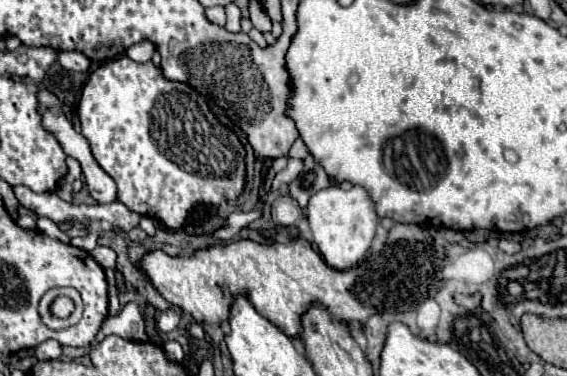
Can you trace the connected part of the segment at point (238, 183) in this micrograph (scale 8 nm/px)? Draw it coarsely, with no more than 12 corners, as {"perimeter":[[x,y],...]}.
{"perimeter":[[122,56],[78,118],[118,202],[182,228],[244,190],[200,92]]}

